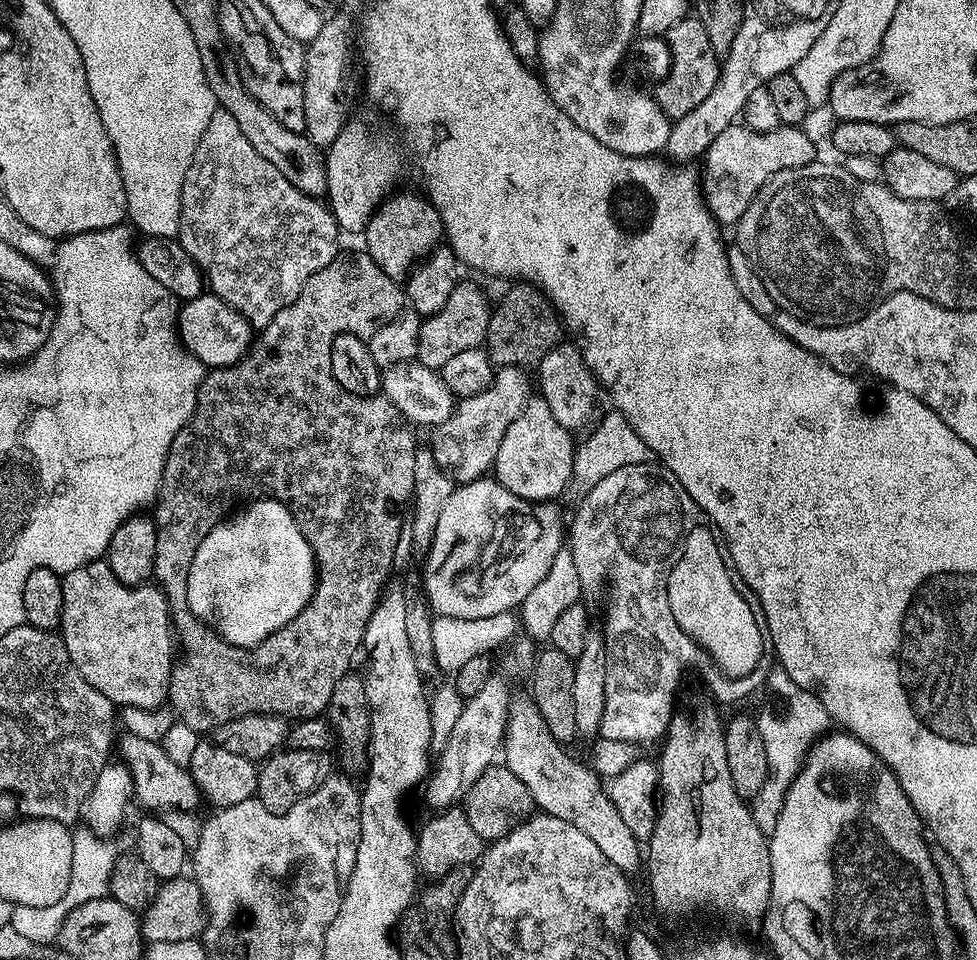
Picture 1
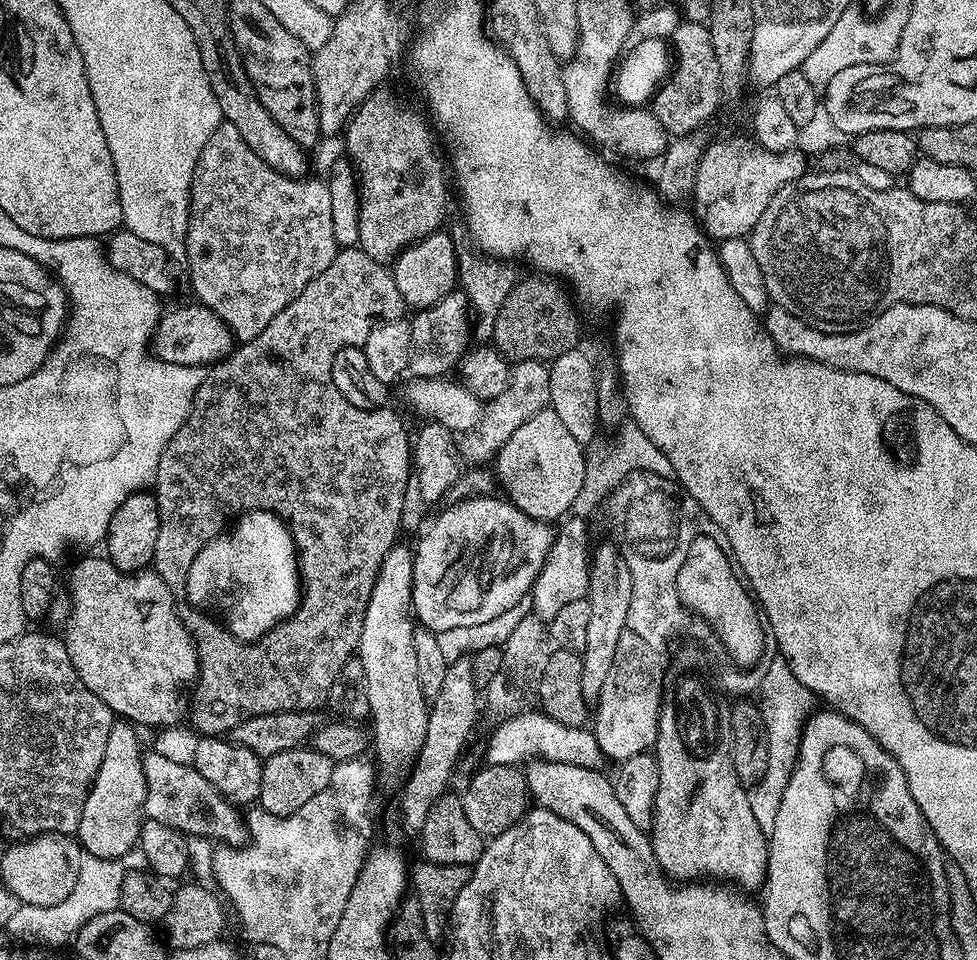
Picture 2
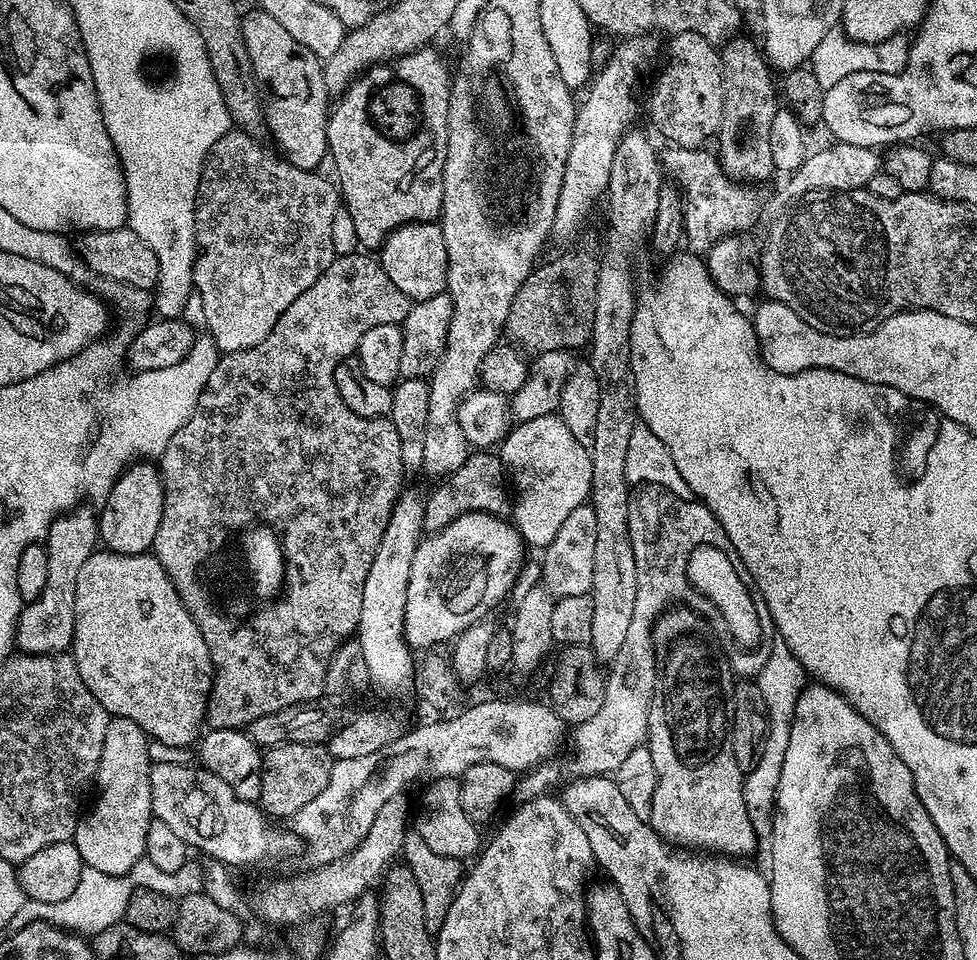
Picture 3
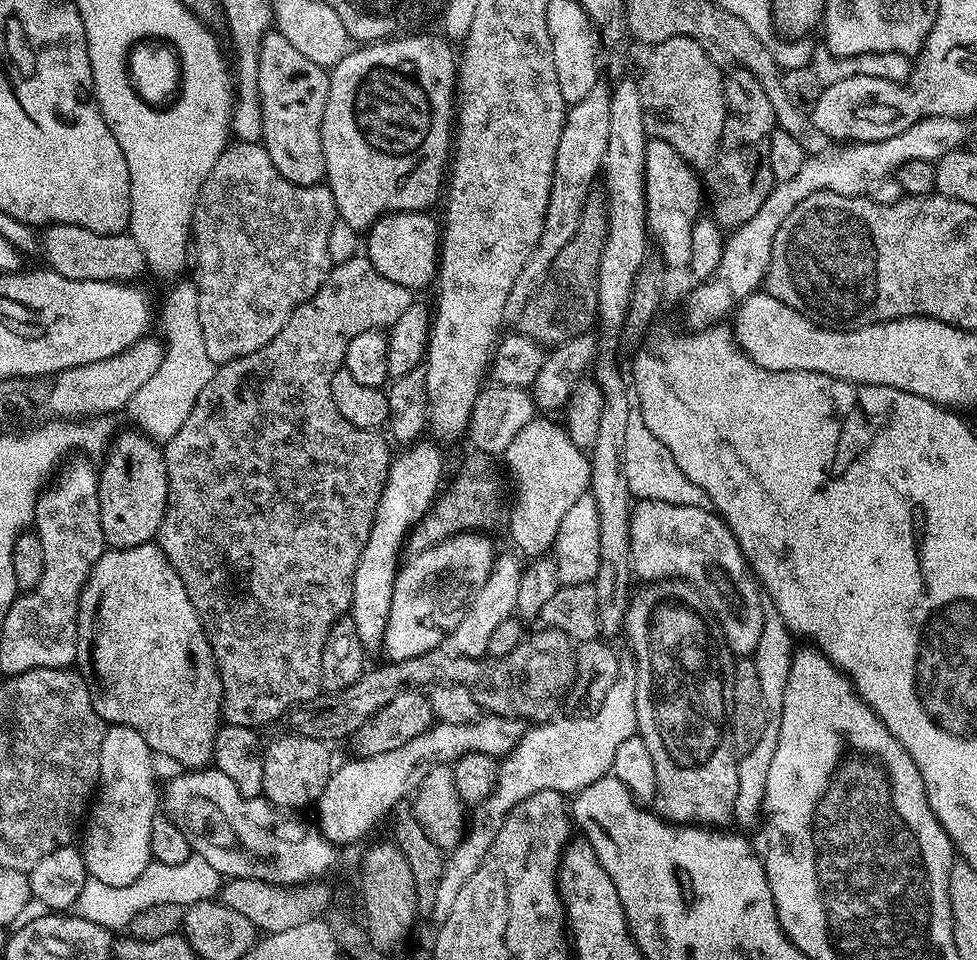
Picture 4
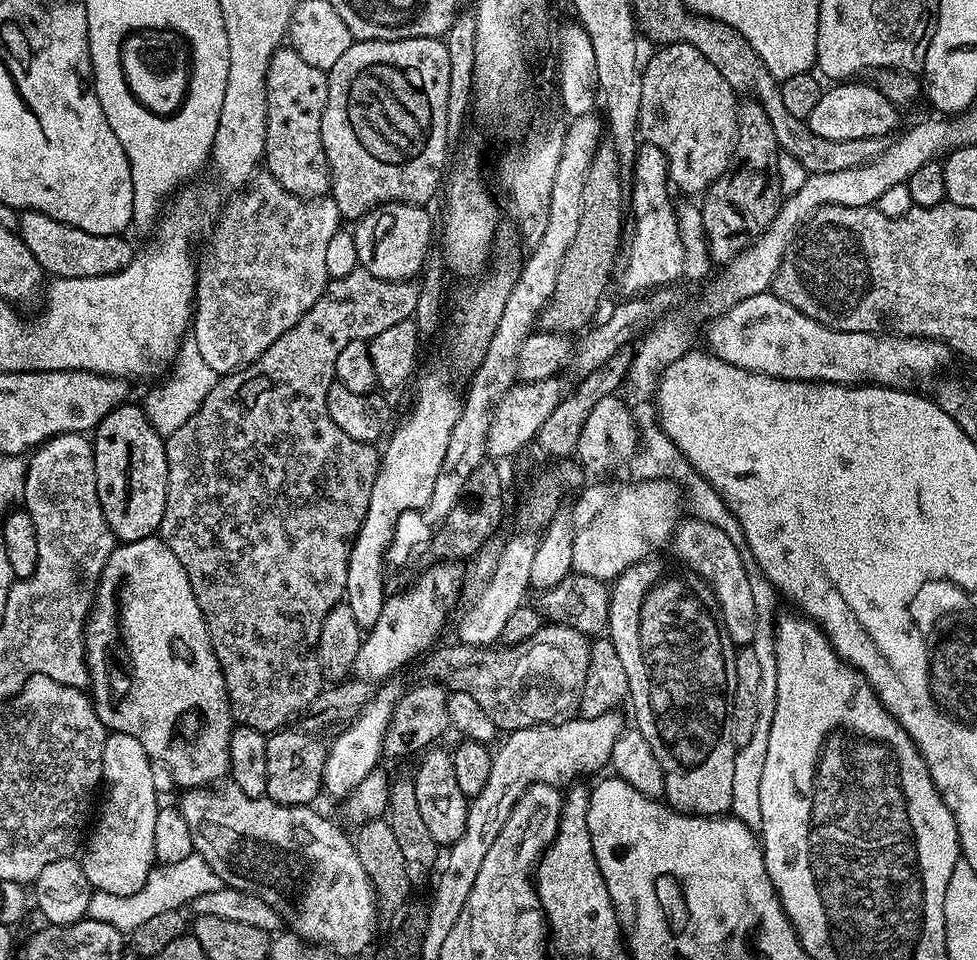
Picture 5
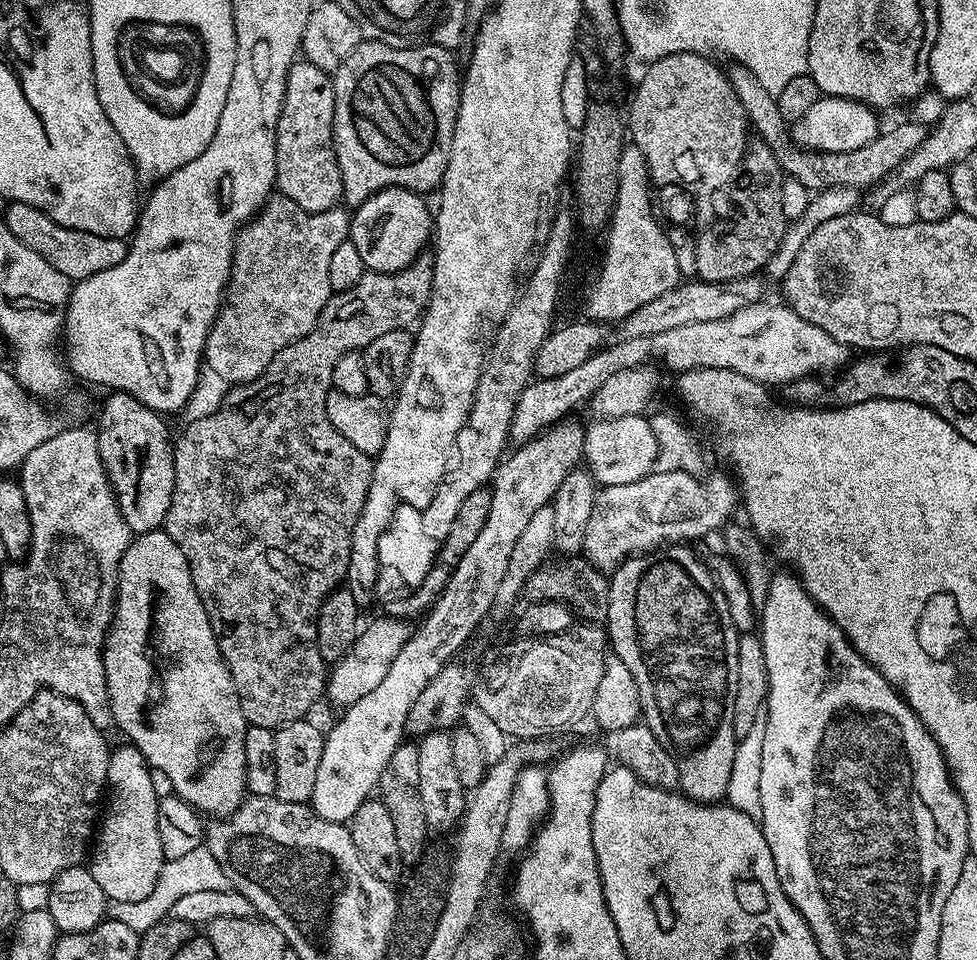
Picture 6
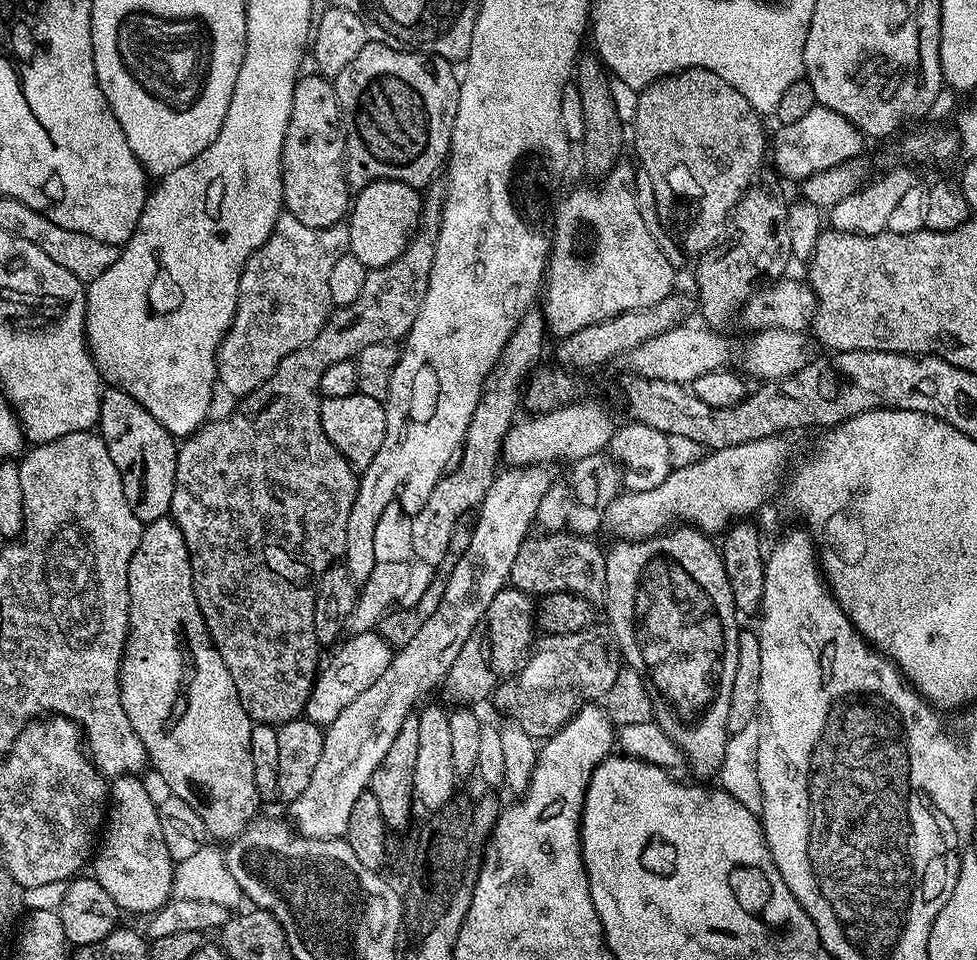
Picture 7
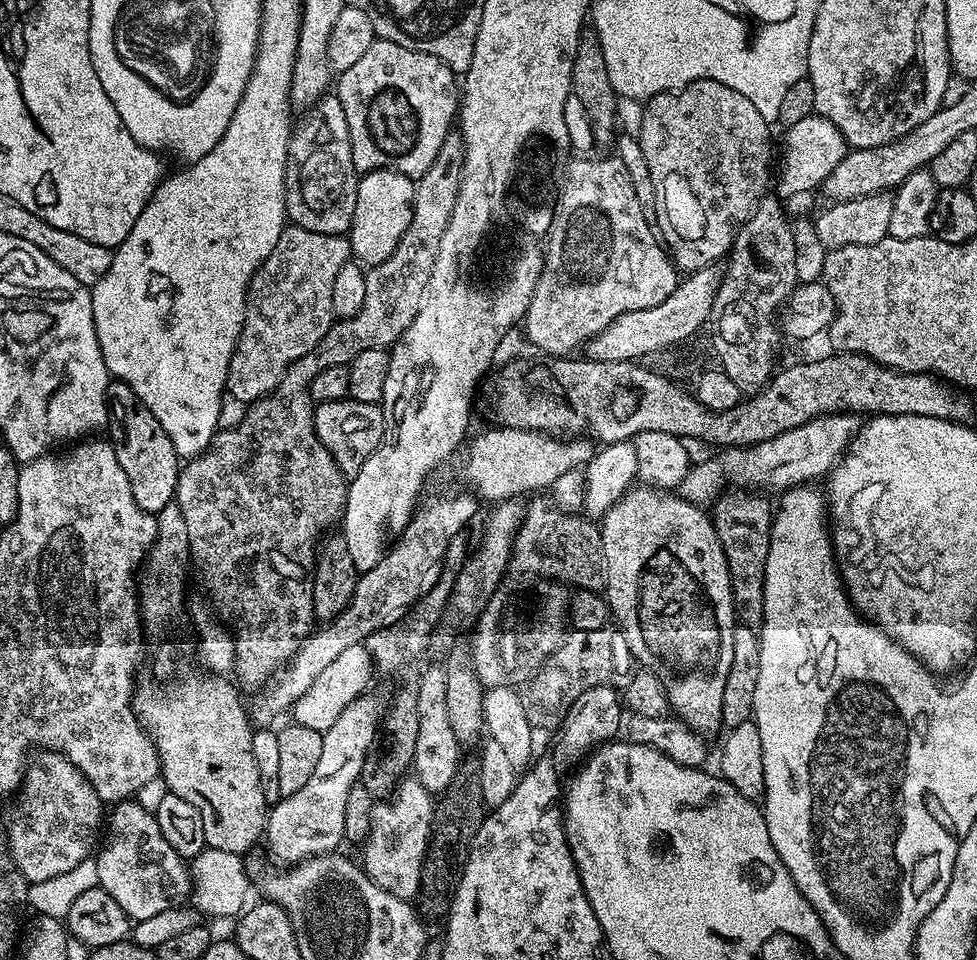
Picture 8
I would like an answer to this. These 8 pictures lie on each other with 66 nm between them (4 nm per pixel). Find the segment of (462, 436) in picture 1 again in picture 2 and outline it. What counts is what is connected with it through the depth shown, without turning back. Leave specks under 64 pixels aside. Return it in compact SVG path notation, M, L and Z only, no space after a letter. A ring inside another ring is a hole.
M518 360L512 364L510 382L502 394L483 405L479 424L467 433L462 440L462 456L465 461L473 465L483 465L486 460L491 461L500 451L507 439L524 422L547 409L550 405L550 367L542 360Z

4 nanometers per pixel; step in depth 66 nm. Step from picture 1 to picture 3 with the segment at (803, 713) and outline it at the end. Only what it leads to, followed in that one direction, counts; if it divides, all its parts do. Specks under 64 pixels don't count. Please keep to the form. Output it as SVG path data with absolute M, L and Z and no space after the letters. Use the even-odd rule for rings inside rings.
M776 642L773 643L770 656L766 658L766 664L754 679L758 690L762 690L762 699L766 701L768 736L764 739L764 746L760 749L755 764L747 769L743 777L744 805L756 831L757 841L768 842L772 839L772 813L776 811L776 783L780 781L782 758L786 754L786 746L790 738L792 715L796 709L796 699L800 696L800 689L805 687L806 673L798 658L790 654L788 647L783 642Z

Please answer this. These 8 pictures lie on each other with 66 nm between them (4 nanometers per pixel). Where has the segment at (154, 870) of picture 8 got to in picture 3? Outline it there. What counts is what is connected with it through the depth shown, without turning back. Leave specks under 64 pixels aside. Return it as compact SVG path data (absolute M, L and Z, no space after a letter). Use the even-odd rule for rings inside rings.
M113 716L106 726L106 742L102 742L102 758L98 762L98 770L96 771L96 779L94 781L94 796L96 792L96 801L92 804L92 809L85 811L81 815L80 823L76 826L76 834L74 843L81 860L87 867L94 870L102 870L102 874L110 874L111 876L127 876L133 870L132 867L139 865L145 859L144 847L146 846L146 830L150 826L150 822L154 819L152 814L152 795L150 794L150 774L152 773L153 761L148 760L148 744L150 745L150 737L140 729L138 722L130 722L130 718L122 718L121 716Z

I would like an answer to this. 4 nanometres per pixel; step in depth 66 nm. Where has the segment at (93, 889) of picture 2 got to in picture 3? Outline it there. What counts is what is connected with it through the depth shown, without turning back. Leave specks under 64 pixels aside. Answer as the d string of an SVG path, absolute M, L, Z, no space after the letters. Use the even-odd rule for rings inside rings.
M85 866L80 871L80 881L78 886L74 886L74 894L62 902L51 906L25 906L10 919L8 928L15 930L22 926L30 926L30 922L35 920L45 920L47 924L53 924L59 928L67 928L68 931L77 933L85 938L95 937L96 933L106 930L106 926L114 926L124 920L126 906L130 902L134 885L133 877L111 876L102 874L102 870L94 870Z

